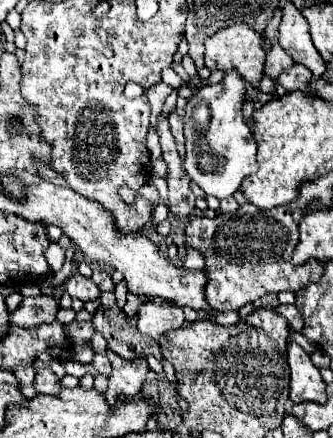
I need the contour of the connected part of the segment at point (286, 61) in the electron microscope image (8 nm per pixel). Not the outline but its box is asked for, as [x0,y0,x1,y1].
[264,43,294,77]

